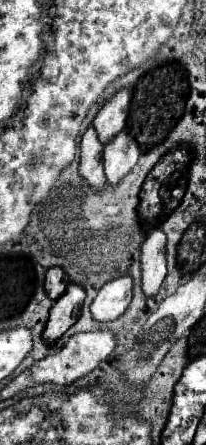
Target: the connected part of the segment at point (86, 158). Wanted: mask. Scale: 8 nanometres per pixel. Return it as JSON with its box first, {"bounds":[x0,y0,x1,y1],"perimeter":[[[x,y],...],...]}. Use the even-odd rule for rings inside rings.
{"bounds":[80,128,106,192],"perimeter":[[[88,128],[80,142],[80,178],[94,190],[100,192],[100,188],[106,186],[106,176],[102,168],[102,144],[96,138],[94,128]]]}

